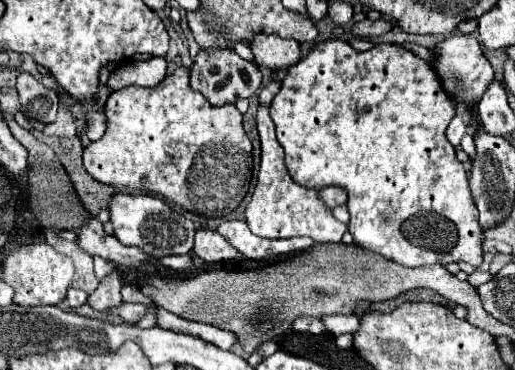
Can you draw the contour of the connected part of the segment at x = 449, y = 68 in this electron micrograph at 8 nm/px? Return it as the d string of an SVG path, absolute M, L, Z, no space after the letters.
M458 35L458 37L448 37L436 47L436 61L432 63L434 71L438 73L444 89L452 97L460 97L464 105L474 105L480 101L482 93L486 91L488 83L494 79L494 71L490 61L484 57L478 41L472 35Z

